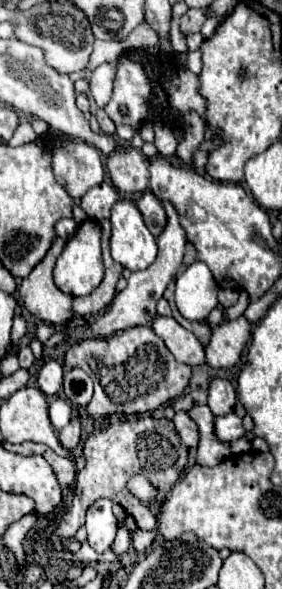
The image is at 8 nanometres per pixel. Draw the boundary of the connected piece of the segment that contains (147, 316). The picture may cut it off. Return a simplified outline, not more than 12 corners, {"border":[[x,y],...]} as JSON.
{"border":[[174,204],[158,256],[92,318],[94,338],[150,324],[156,302],[178,272],[186,232]]}

